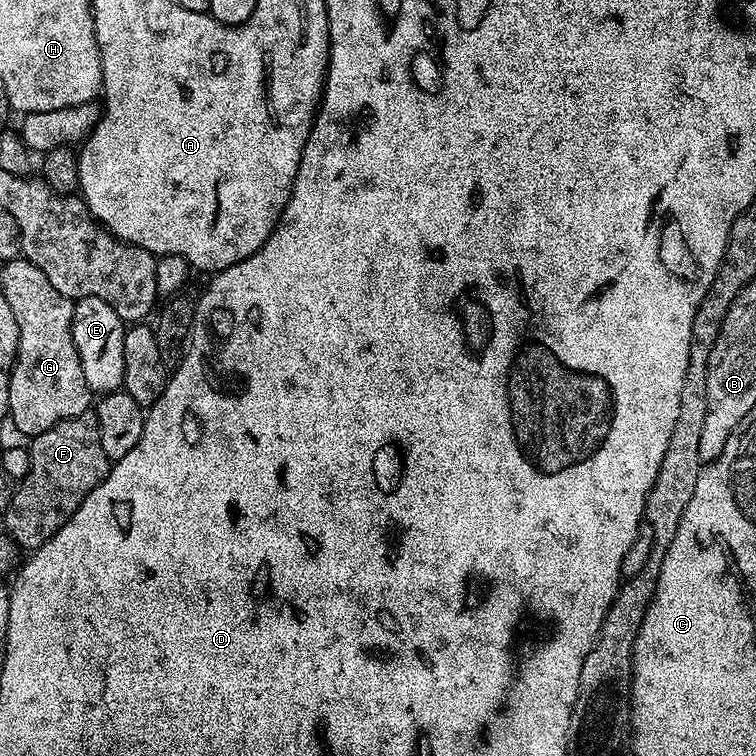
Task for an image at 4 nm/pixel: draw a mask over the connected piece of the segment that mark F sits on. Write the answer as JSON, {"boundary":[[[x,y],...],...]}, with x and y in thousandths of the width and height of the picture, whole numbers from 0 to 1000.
{"boundary":[[[119,542],[95,554],[83,556],[66,569],[44,578],[37,594],[41,601],[41,620],[34,632],[22,639],[15,664],[7,668],[4,677],[7,677],[7,705],[20,716],[25,726],[44,730],[57,722],[87,693],[118,652],[139,634],[143,628],[146,610],[135,593],[127,549]]]}

